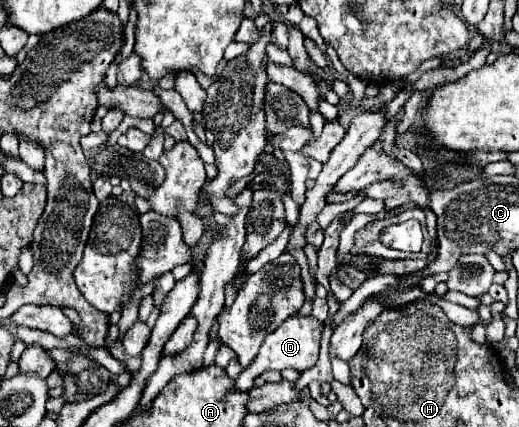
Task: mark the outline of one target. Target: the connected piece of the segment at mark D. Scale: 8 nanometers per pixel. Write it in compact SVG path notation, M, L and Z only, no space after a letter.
M299 314L289 316L275 332L271 332L271 334L265 336L265 340L263 340L263 344L261 344L255 360L237 378L235 390L237 392L251 390L253 384L255 384L255 378L259 378L267 370L283 372L285 368L299 368L299 370L313 368L317 364L317 358L319 358L321 332L323 332L323 324L319 324L313 316L299 316Z

